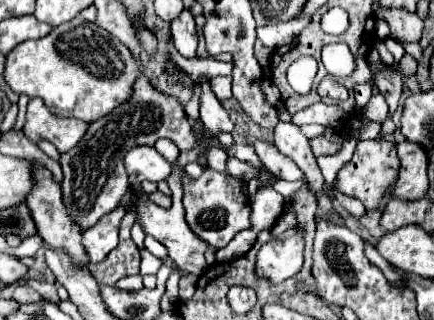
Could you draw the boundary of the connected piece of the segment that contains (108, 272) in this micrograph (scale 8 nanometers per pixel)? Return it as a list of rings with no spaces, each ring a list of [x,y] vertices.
[[[131,212],[125,214],[119,228],[119,246],[111,250],[105,260],[89,266],[97,284],[113,286],[117,280],[125,276],[139,274],[139,248],[129,236],[129,230],[133,224],[135,224],[135,216]]]

